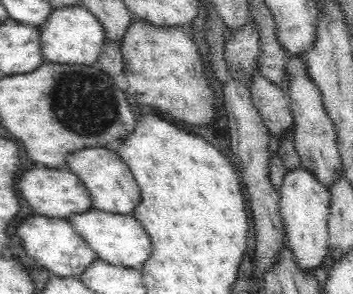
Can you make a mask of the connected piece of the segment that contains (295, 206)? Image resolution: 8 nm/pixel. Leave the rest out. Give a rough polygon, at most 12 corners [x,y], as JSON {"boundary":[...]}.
{"boundary":[[300,165],[278,194],[287,244],[313,273],[328,254],[330,192]]}

